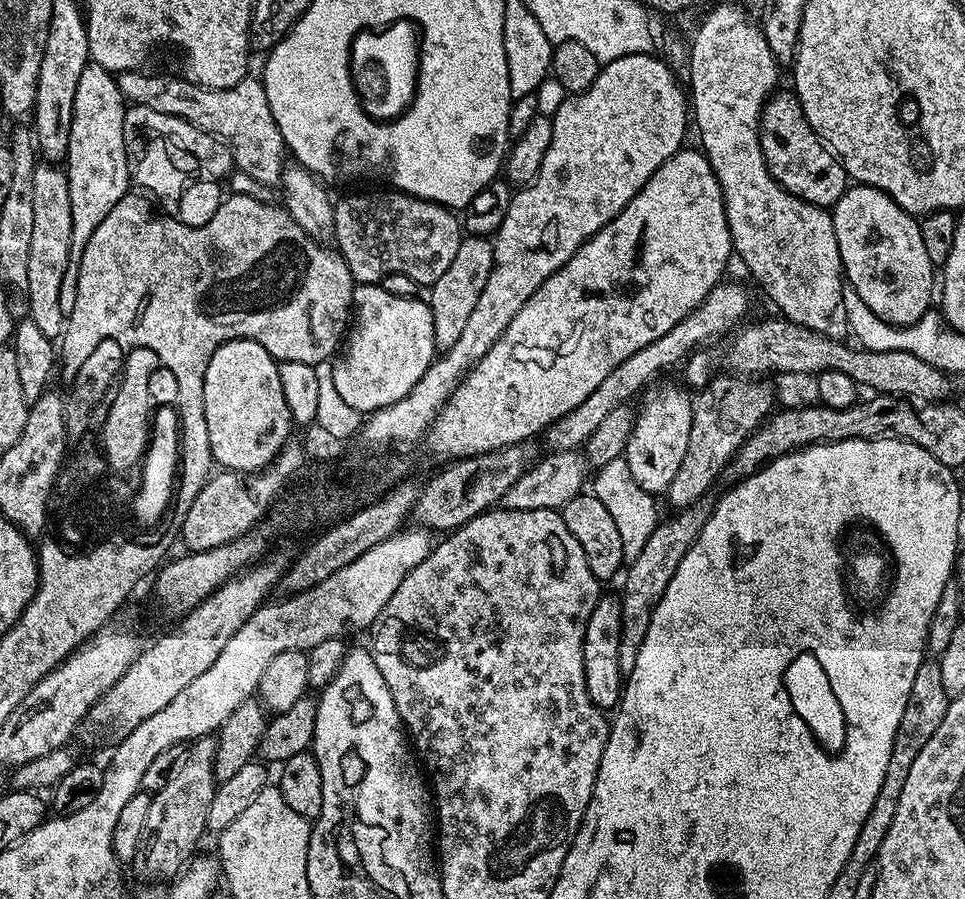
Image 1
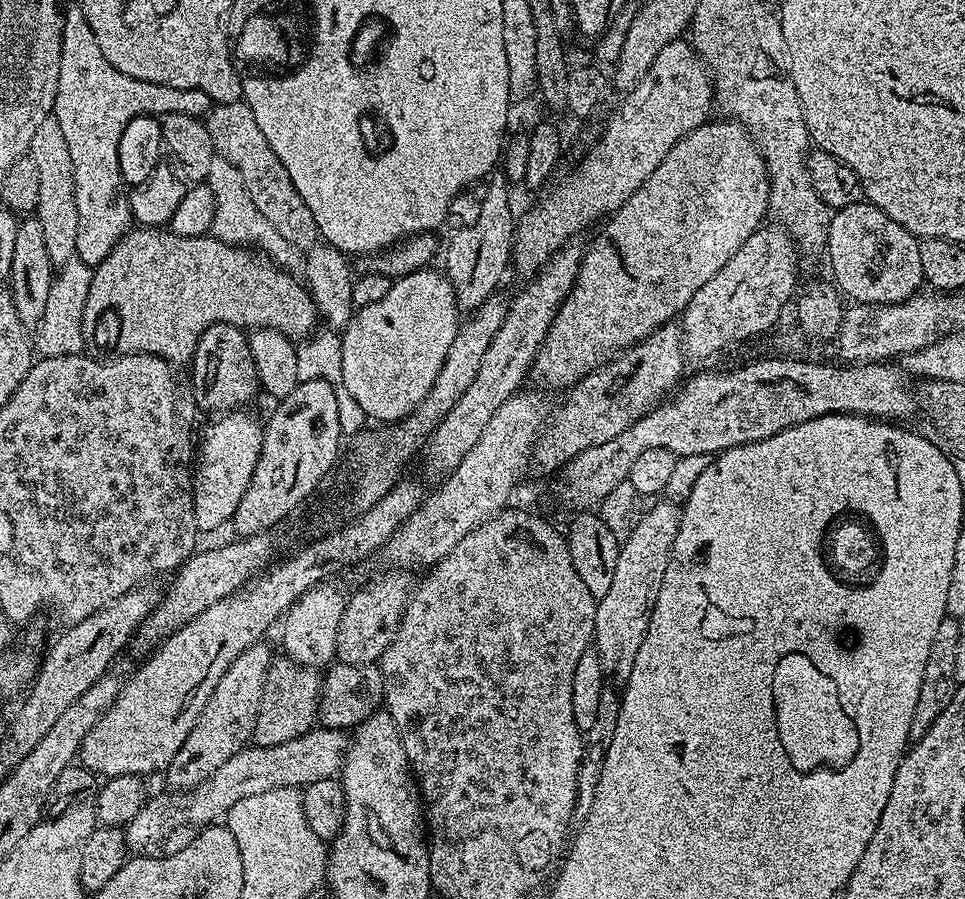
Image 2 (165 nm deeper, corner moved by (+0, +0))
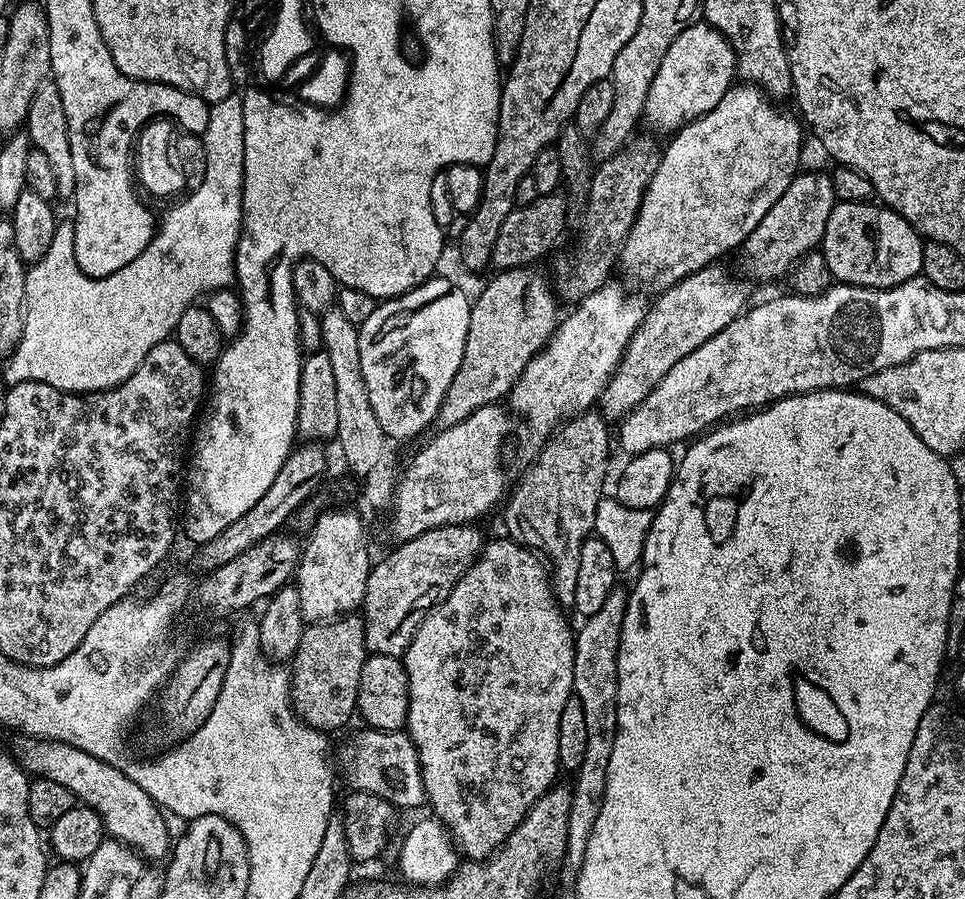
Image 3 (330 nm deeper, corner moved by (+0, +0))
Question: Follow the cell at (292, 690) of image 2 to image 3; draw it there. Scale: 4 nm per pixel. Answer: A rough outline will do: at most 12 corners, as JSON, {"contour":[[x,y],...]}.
{"contour":[[359,615],[308,624],[292,708],[333,734],[357,715],[370,655]]}

